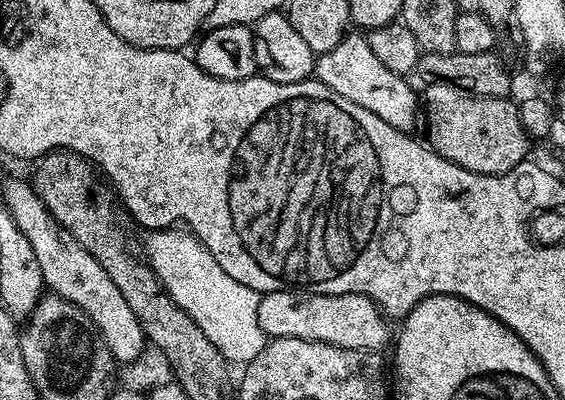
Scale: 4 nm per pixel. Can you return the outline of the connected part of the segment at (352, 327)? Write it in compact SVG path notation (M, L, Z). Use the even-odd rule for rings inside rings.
M292 288L275 290L263 295L259 304L259 324L262 332L269 338L297 338L298 340L310 340L322 344L334 344L338 348L350 348L351 350L375 350L383 351L384 345L389 345L388 328L385 315L375 302L361 294L314 294L311 292L297 292Z

